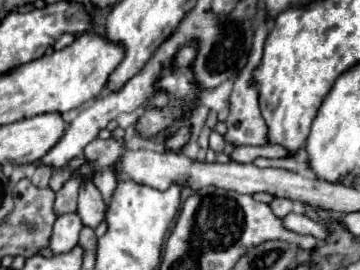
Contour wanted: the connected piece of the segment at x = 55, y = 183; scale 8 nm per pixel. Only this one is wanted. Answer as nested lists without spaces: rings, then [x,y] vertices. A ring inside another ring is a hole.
[[[64,168],[64,170],[54,170],[52,180],[50,180],[50,188],[52,188],[52,190],[60,190],[60,186],[62,186],[70,176],[72,176],[72,172],[70,172],[68,168]]]

